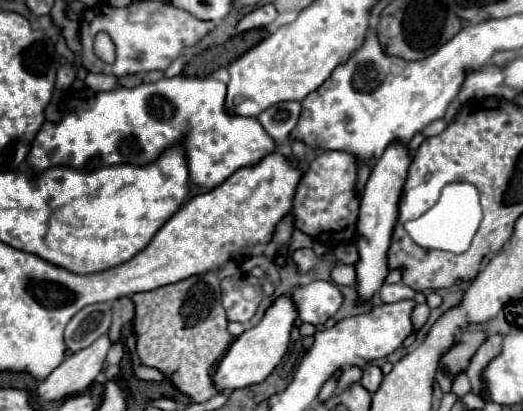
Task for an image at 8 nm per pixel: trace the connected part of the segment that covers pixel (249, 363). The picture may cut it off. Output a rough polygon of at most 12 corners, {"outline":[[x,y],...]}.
{"outline":[[276,297],[230,345],[218,391],[264,381],[282,361],[298,307]]}

